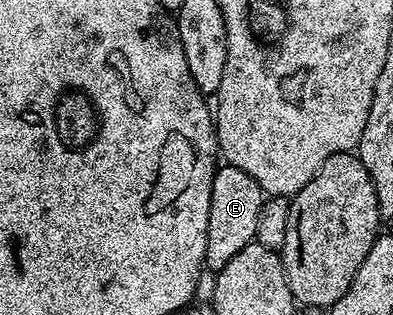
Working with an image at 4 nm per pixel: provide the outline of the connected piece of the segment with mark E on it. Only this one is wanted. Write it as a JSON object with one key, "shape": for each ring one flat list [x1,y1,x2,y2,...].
{"shape":[[224,163,217,168,214,183,210,191,210,223,208,224,208,246,204,264,209,270,218,271,242,251,242,247,253,244,258,231,258,214,262,212,262,203,266,194,260,190,258,183,238,171,238,167]]}

